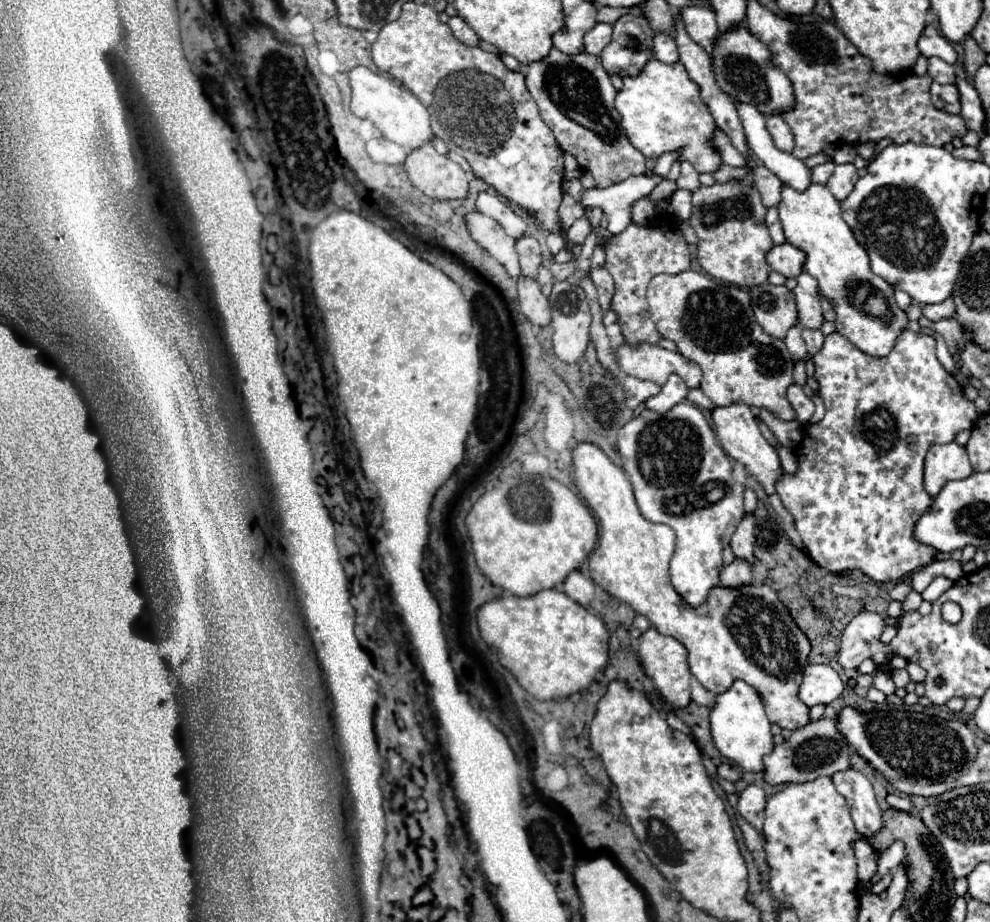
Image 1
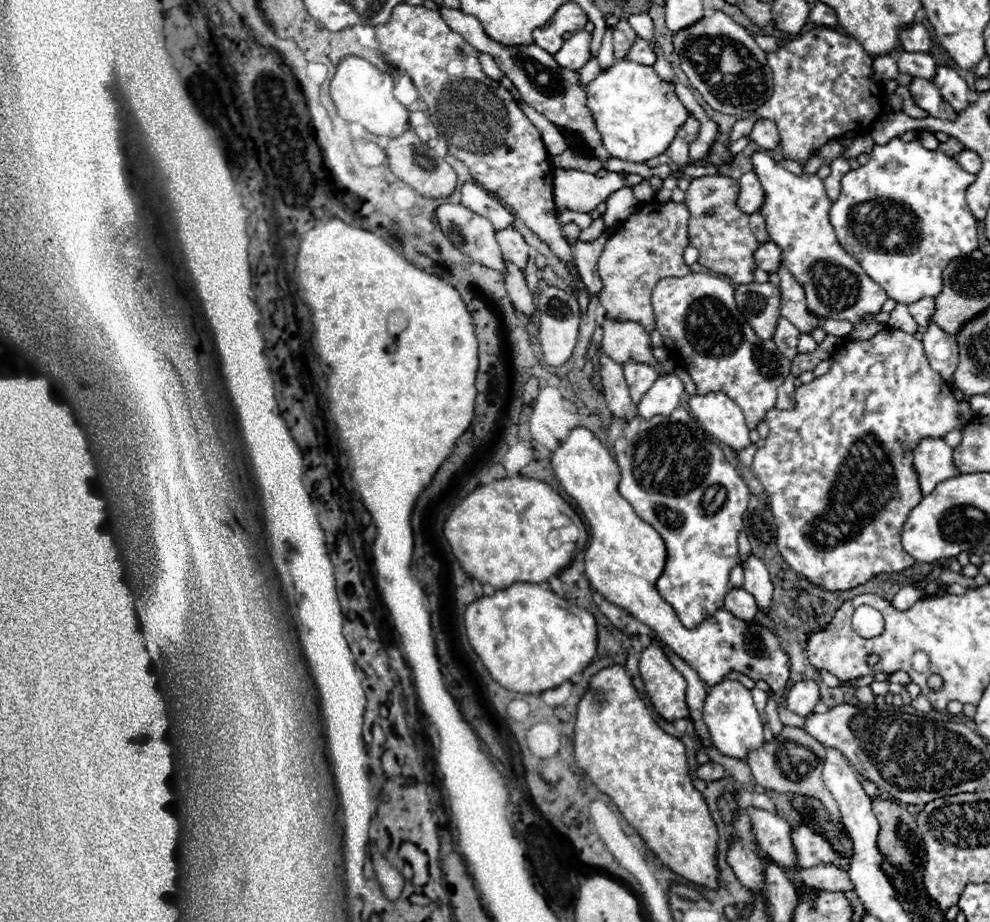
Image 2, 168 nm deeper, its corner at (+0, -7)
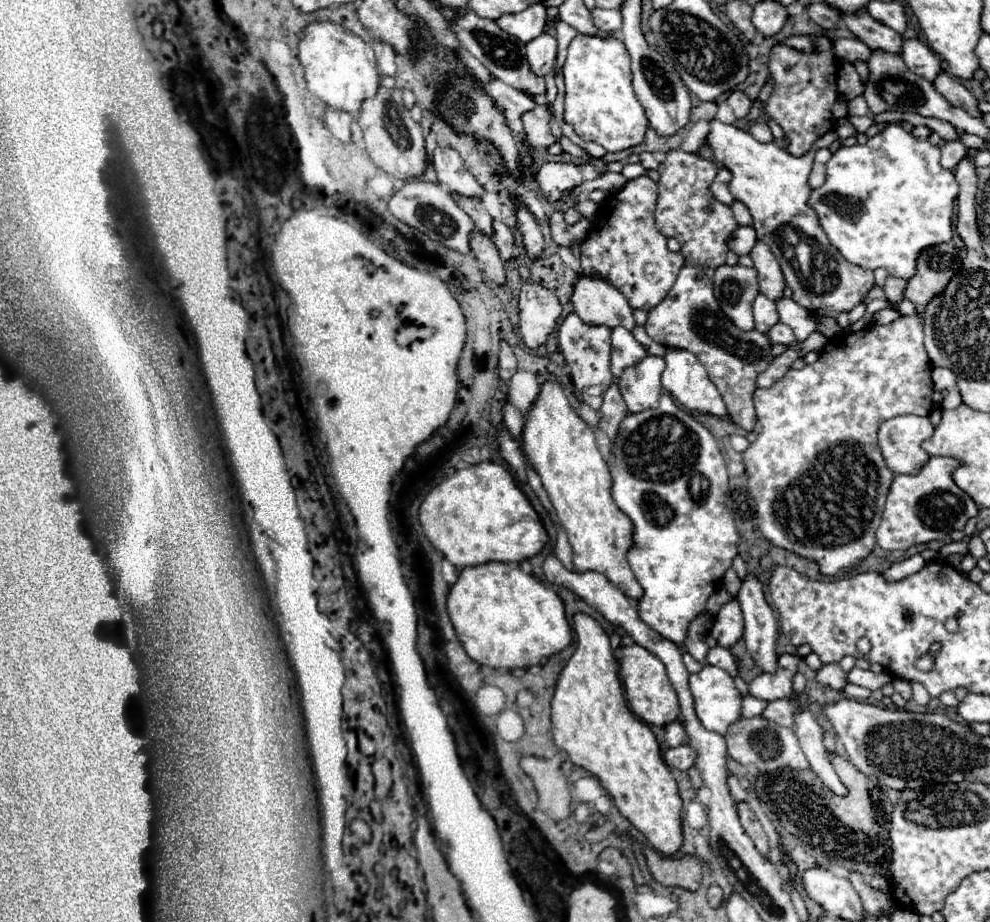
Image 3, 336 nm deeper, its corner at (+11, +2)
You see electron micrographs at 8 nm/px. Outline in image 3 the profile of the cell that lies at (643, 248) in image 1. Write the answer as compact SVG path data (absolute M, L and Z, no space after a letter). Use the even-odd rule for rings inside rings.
M647 176L627 180L627 184L613 192L599 204L597 222L587 240L581 244L581 268L585 274L597 274L611 280L611 284L629 300L631 308L649 312L657 306L673 286L677 272L685 266L679 252L667 248L667 238L655 228L657 184Z

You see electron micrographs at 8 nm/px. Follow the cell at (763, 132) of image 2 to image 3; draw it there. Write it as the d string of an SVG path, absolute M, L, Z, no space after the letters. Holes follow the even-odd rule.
M733 90L733 92L729 94L727 104L733 108L733 112L735 112L735 116L737 116L739 120L745 118L745 116L749 114L749 110L751 110L751 98L749 98L747 94L739 92L739 90Z

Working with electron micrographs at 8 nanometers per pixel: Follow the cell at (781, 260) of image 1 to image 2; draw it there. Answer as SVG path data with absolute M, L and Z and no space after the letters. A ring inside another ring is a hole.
M772 241L760 245L758 251L754 253L754 261L756 261L758 269L762 269L766 273L776 273L776 269L780 269L780 265L782 265L780 247Z

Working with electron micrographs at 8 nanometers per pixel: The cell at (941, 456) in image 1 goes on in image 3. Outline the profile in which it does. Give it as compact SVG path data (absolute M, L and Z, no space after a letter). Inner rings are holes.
M895 416L879 428L879 448L893 474L915 474L929 460L921 442L933 434L927 416Z

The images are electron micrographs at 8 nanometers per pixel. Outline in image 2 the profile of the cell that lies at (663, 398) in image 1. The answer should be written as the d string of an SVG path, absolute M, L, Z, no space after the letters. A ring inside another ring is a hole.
M662 375L650 387L650 391L642 397L638 405L638 413L644 419L652 419L654 415L668 415L676 407L680 407L684 395L684 385L676 375Z

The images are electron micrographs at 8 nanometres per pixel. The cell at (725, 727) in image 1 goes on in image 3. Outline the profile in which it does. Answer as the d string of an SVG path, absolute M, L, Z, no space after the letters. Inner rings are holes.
M705 664L701 672L689 676L689 690L693 694L693 708L699 722L713 732L725 734L727 728L741 718L741 694L735 688L733 678L719 666Z

